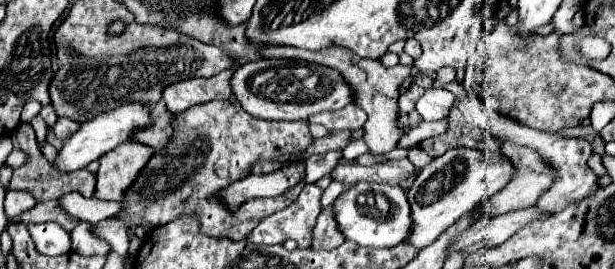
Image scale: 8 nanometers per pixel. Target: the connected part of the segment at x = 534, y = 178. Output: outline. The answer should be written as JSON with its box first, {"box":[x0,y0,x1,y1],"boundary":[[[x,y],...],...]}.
{"box":[478,140,556,216],"boundary":[[[502,140],[502,154],[516,166],[516,174],[512,176],[512,182],[508,182],[508,186],[504,186],[504,190],[500,190],[500,194],[494,194],[492,198],[488,198],[486,204],[482,204],[478,208],[478,216],[500,216],[518,208],[528,208],[534,206],[538,202],[538,198],[554,184],[556,180],[556,170],[534,150],[528,146],[518,146],[510,140]]]}

